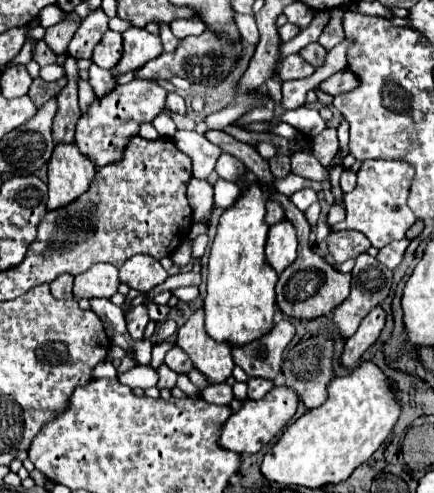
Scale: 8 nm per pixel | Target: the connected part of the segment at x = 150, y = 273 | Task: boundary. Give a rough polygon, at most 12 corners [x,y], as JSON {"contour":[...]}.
{"contour":[[150,255],[120,267],[120,281],[140,293],[162,285],[166,269]]}

